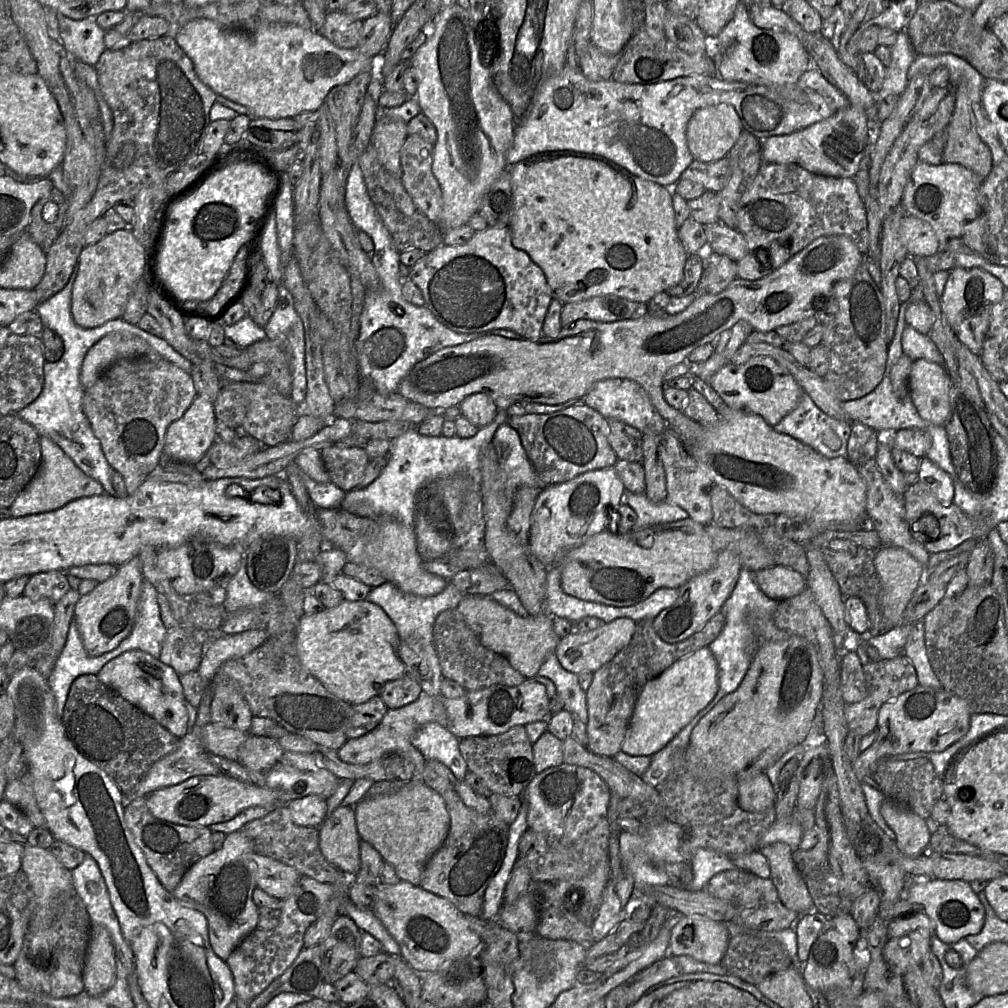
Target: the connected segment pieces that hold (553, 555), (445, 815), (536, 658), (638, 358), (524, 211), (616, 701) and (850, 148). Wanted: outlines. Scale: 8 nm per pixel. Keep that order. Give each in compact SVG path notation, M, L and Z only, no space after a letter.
M614 467L584 472L541 489L531 515L527 544L545 566L556 565L572 548L608 527L608 512L624 501L626 490Z
M410 781L395 792L365 797L355 806L356 823L362 841L375 847L384 861L390 863L402 881L419 885L424 866L444 843L450 828L450 815L443 797L423 781Z
M466 595L456 607L481 644L507 658L526 679L533 679L546 658L554 654L561 639L553 629L552 616L540 614L521 617L488 595Z
M822 236L780 268L772 270L766 277L755 281L735 278L721 293L700 294L683 312L676 315L647 313L638 319L610 323L580 319L563 327L555 337L542 335L538 339L509 339L491 335L442 348L417 363L401 380L396 393L434 410L459 405L471 394L485 393L493 399L499 410L507 412L507 409L516 402L559 404L571 399L582 399L597 382L610 378L624 378L637 382L646 391L652 405L678 438L692 436L692 441L696 441L704 432L704 427L665 401L663 396L665 373L671 367L685 361L697 347L704 344L713 344L715 347L720 334L740 320L746 321L755 331L768 332L774 331L779 326L813 317L817 308L814 301L820 297L832 297L835 284L851 278L863 257L864 254L849 237Z
M573 150L542 152L509 166L514 198L514 212L510 221L512 243L516 248L527 252L532 261L543 270L551 289L552 299L557 299L564 305L597 296L614 295L648 304L656 294L680 283L689 254L679 238L672 203L673 193L670 189L642 179L602 155Z
M719 612L687 639L677 643L668 643L656 633L653 619L647 618L636 622L630 642L609 662L593 673L591 685L586 691L588 709L586 748L594 754L607 757L614 757L621 751L637 696L643 686L676 661L703 647L708 647L719 636L724 623L725 617Z
M850 104L831 117L786 135L762 140L764 163L794 163L823 176L854 178L870 142L869 120L864 111Z

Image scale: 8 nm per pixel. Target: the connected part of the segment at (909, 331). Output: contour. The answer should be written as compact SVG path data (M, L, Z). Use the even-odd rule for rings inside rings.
M908 324L902 334L902 348L904 355L913 361L925 360L945 367L943 356L929 336L920 334Z

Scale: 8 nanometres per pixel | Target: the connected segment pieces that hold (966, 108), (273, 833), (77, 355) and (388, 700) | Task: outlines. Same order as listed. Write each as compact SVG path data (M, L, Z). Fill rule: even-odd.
M960 77L956 88L956 105L950 124L946 129L946 144L942 155L943 163L960 164L974 172L983 181L993 168L990 148L977 133L977 121L972 110L969 89L965 77Z
M280 805L269 814L250 821L241 831L253 843L256 852L294 867L302 876L333 883L343 874L347 874L329 863L322 854L319 847L318 828L296 824L287 805Z
M78 262L75 264L69 281L62 290L38 304L36 312L40 316L44 327L55 331L64 344L64 354L56 362L44 363L44 384L39 396L28 406L18 411L21 419L30 423L41 435L53 440L74 461L74 463L90 478L99 482L104 494L114 496L111 476L114 469L108 463L101 446L100 440L94 435L90 423L83 411L83 397L85 389L80 382L80 371L83 360L88 350L101 338L110 333L133 335L144 339L164 359L179 366L190 373L193 364L182 354L177 352L164 338L154 336L140 328L126 322L123 318L107 321L95 328L82 328L78 326L71 315L71 296L74 282L79 270Z
M406 674L399 679L386 682L379 695L388 709L396 709L414 702L421 693L420 684Z

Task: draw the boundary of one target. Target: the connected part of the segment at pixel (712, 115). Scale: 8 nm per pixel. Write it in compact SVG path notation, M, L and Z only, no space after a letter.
M732 105L706 106L696 110L688 122L688 148L694 160L714 162L729 153L742 131L741 120Z

